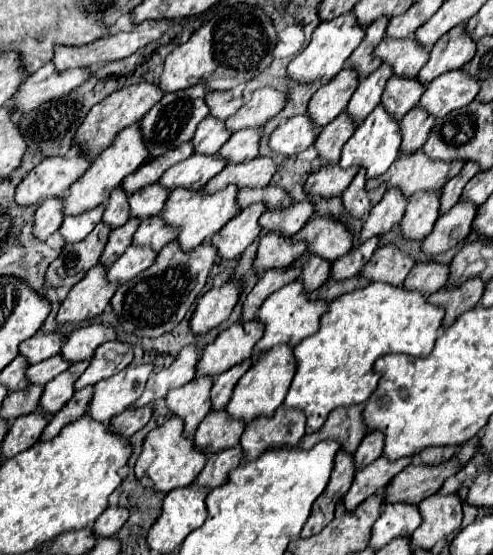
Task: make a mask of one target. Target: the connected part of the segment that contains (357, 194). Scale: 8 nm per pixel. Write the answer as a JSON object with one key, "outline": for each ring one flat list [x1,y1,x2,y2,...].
{"outline":[[359,171,355,175,355,179,351,181,351,185,345,189,343,193,343,203,345,209,355,215,355,217,365,217,365,213,369,215,369,211,373,209,373,205,377,205,383,197,383,193,387,191,387,187,375,187,375,189,367,189,365,187,367,179,363,175,363,171]]}

